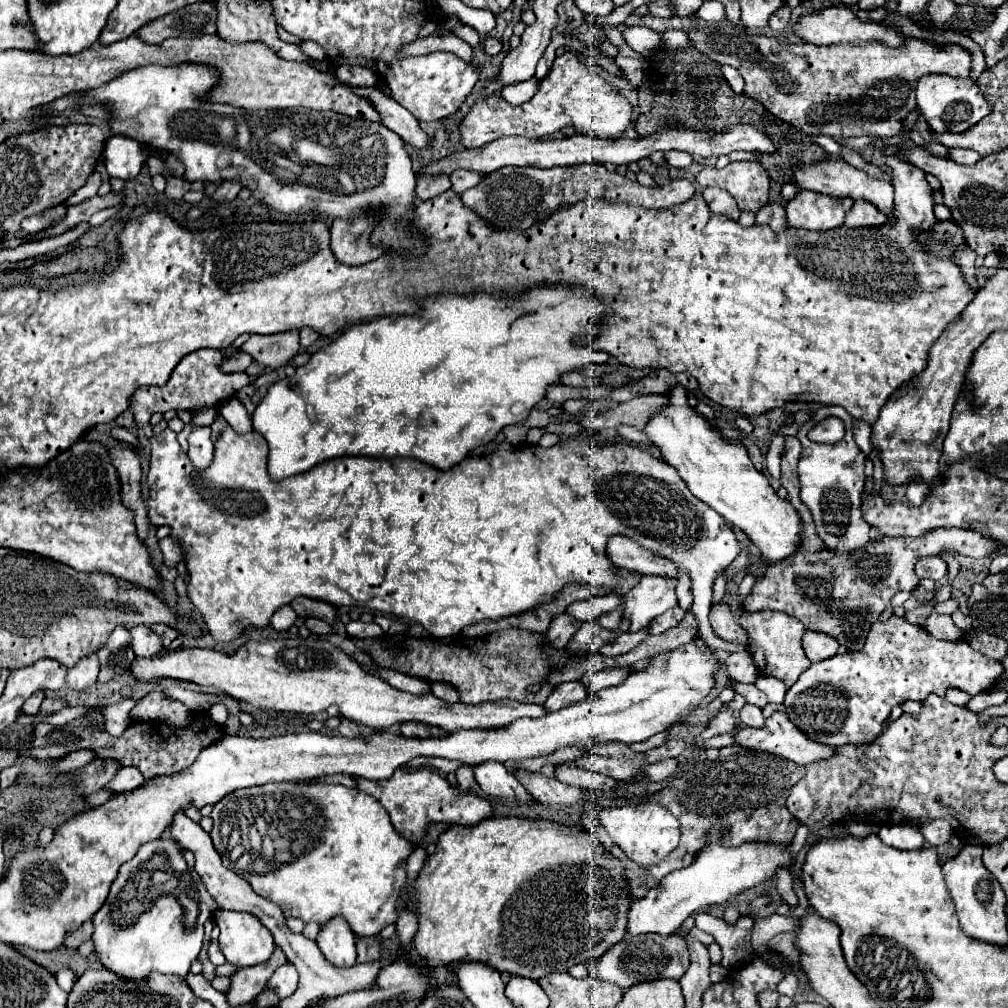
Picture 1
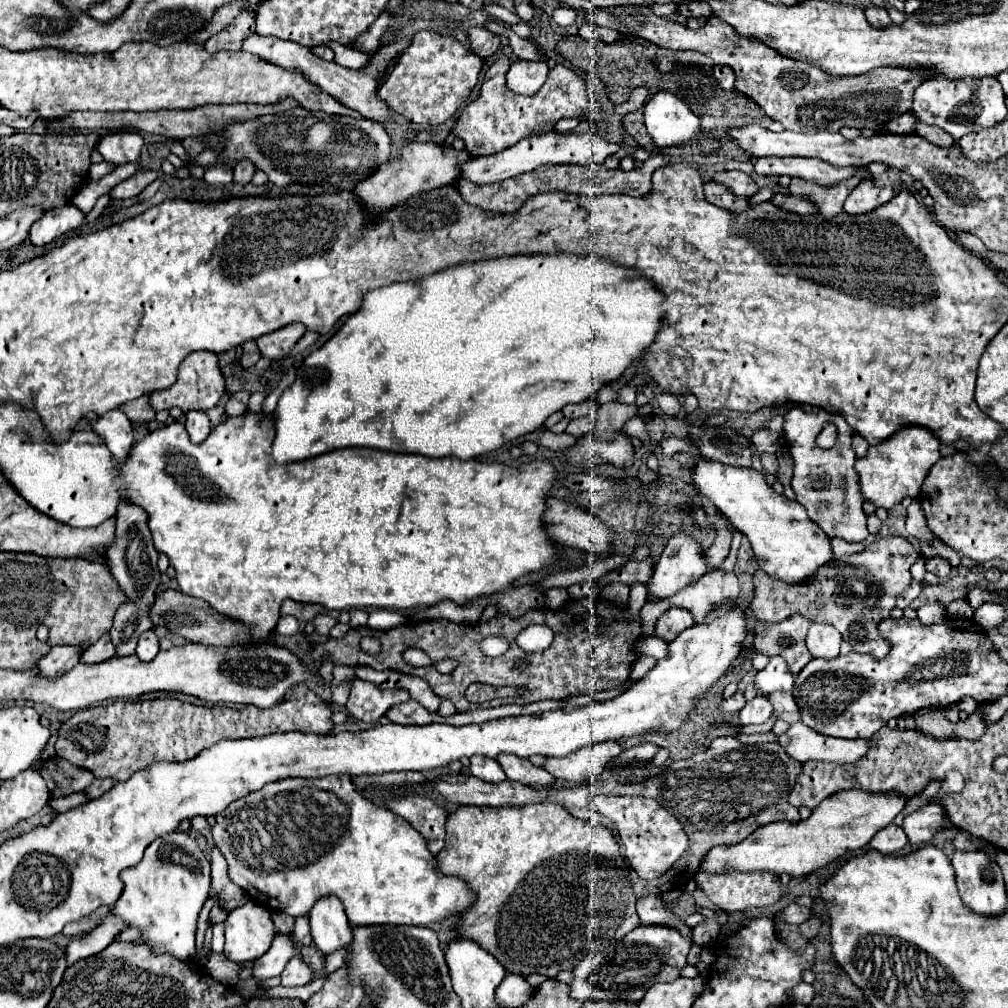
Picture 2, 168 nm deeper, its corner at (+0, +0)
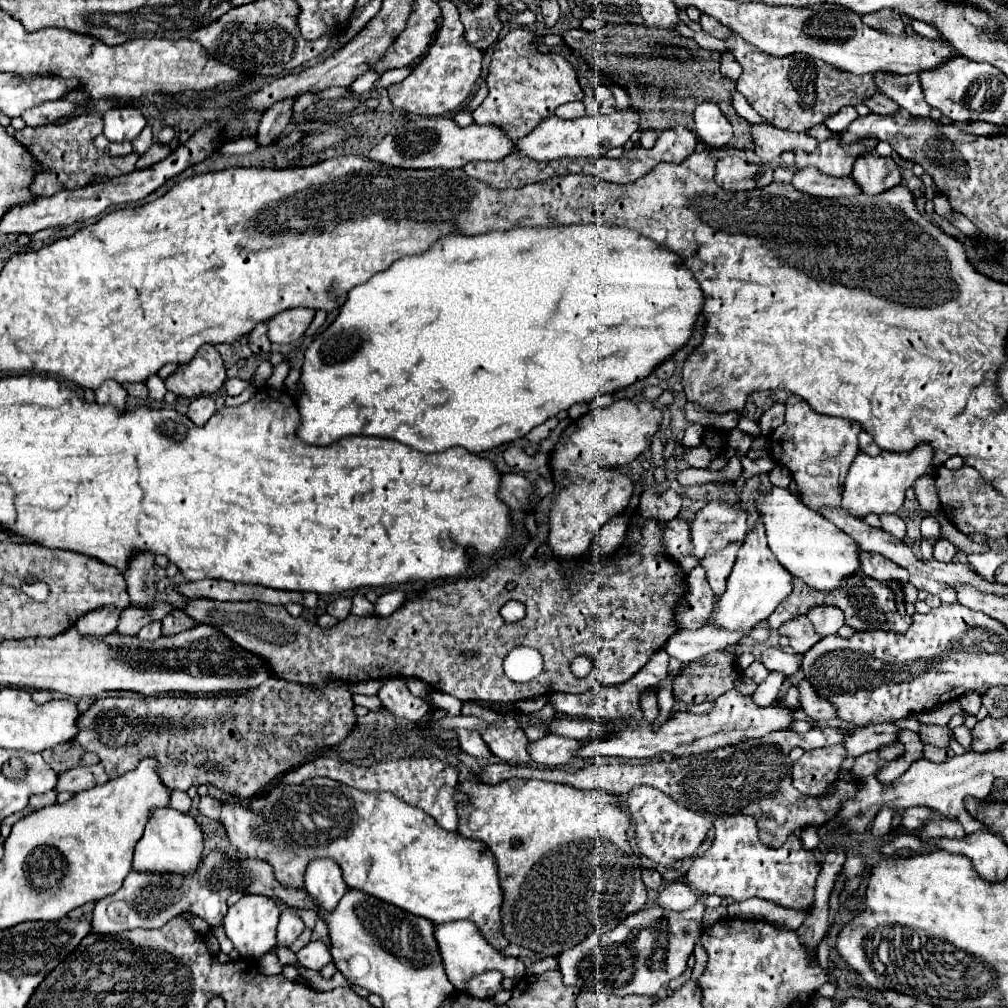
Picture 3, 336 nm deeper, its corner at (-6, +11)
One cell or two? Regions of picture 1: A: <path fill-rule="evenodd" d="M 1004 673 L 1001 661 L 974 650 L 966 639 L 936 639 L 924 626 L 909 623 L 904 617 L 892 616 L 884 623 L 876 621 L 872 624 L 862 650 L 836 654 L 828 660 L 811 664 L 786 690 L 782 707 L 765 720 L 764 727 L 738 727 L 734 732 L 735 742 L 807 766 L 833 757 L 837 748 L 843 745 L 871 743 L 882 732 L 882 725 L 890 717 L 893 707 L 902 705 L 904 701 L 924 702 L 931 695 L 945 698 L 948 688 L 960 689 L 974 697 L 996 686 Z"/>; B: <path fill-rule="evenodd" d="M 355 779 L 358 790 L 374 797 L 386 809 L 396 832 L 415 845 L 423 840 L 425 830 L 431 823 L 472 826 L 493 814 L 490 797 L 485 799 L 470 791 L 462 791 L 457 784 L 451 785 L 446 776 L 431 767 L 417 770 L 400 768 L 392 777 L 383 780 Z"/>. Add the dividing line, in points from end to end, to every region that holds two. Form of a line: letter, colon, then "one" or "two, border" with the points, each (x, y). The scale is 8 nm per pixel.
A: two, border (781, 707), (784, 713), (810, 738), (836, 748)
B: one

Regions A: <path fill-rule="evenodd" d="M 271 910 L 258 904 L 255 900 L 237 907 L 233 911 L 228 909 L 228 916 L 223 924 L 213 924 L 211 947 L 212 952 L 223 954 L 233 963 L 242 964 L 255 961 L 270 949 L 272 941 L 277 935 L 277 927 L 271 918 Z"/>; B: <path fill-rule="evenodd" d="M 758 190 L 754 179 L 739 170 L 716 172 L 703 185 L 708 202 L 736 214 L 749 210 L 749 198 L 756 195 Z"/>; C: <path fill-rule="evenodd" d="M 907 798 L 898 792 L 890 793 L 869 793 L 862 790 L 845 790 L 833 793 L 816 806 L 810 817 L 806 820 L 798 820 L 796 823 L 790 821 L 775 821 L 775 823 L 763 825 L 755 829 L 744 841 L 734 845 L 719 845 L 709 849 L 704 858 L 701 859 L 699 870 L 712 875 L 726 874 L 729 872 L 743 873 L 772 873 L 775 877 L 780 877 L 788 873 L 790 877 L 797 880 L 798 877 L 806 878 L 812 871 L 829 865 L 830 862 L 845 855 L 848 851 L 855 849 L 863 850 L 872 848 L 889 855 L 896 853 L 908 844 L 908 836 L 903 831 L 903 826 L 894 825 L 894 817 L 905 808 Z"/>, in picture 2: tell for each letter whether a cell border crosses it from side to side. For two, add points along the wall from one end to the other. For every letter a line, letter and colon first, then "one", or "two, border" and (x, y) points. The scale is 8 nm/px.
A: two, border (224, 924), (224, 939), (223, 953)
B: two, border (709, 179), (722, 183), (739, 196), (746, 196), (748, 198)
C: two, border (892, 824), (884, 826), (869, 841), (868, 847)

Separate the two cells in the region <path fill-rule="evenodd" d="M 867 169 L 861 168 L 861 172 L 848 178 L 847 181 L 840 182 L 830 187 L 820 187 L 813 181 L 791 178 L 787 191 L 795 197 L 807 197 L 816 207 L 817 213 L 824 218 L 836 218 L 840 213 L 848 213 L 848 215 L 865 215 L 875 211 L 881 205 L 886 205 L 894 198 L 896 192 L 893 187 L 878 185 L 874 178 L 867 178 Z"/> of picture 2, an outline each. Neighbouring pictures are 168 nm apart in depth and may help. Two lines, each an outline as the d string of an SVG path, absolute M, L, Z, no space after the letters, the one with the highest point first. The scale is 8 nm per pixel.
M861 168L861 172L848 178L847 181L830 187L820 187L813 181L791 178L787 191L795 197L807 197L815 205L821 217L836 218L843 213L843 204L848 195L867 178L867 174L867 169Z
M865 178L844 201L843 212L848 215L870 214L894 198L896 192L892 188L878 185L874 178Z

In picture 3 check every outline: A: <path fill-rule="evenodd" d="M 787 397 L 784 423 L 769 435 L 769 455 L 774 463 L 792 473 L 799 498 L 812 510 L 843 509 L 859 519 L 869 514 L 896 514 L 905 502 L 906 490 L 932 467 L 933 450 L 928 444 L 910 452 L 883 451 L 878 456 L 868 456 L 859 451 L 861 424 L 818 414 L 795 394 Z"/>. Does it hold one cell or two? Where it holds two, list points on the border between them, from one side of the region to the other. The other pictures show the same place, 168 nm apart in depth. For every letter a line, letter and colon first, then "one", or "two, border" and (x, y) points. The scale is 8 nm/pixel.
A: two, border (859, 451), (849, 465), (843, 480), (841, 508)

